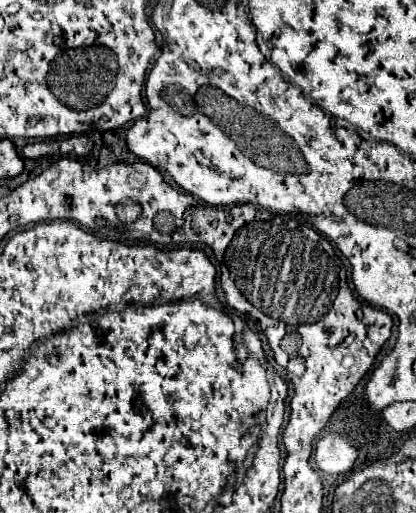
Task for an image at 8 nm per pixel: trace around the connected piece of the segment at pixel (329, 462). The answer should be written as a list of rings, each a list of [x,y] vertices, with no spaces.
[[[328,434],[316,444],[314,460],[326,474],[344,474],[354,466],[358,448],[344,434]]]

